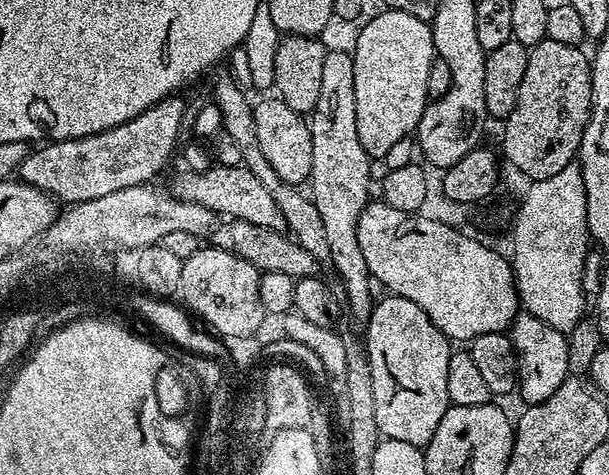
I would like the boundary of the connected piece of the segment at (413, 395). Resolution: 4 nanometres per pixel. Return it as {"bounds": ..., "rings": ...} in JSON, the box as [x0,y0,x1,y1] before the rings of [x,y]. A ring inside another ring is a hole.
{"bounds":[366,293,454,448],"rings":[[[391,293],[375,304],[366,320],[367,355],[373,381],[374,414],[377,429],[385,439],[406,441],[418,448],[428,446],[438,421],[450,406],[446,393],[446,369],[454,347],[447,337],[406,297]]]}

